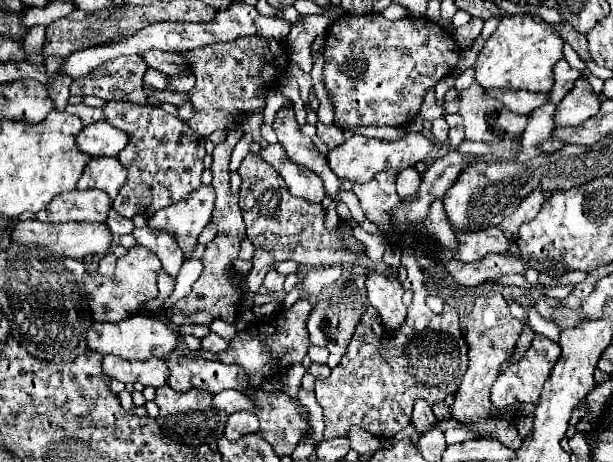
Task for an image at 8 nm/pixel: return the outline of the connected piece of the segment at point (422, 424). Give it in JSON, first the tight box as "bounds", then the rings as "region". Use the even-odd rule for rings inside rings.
{"bounds":[412,401,454,433],"region":[[[416,401],[414,411],[412,411],[412,425],[414,425],[414,429],[418,433],[424,433],[428,429],[446,429],[446,427],[452,427],[454,421],[452,423],[438,421],[434,417],[434,413],[432,413],[432,407],[426,401]]]}

